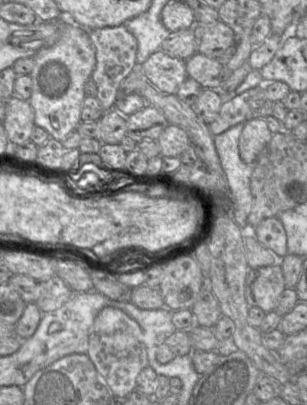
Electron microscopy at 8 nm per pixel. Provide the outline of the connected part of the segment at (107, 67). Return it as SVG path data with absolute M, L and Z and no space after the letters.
M123 24L90 30L89 36L95 48L95 67L90 78L97 87L96 98L107 112L114 108L120 83L137 65L137 40Z

